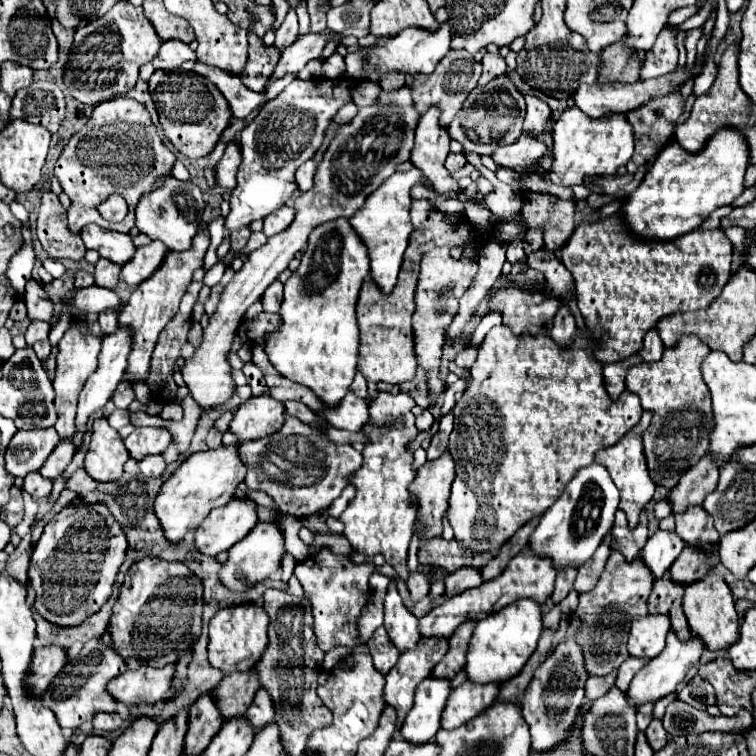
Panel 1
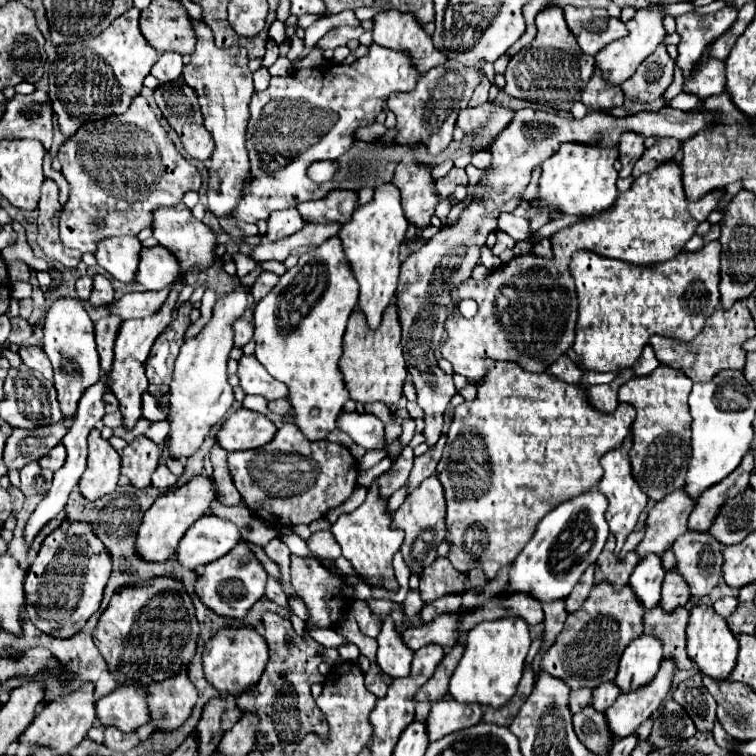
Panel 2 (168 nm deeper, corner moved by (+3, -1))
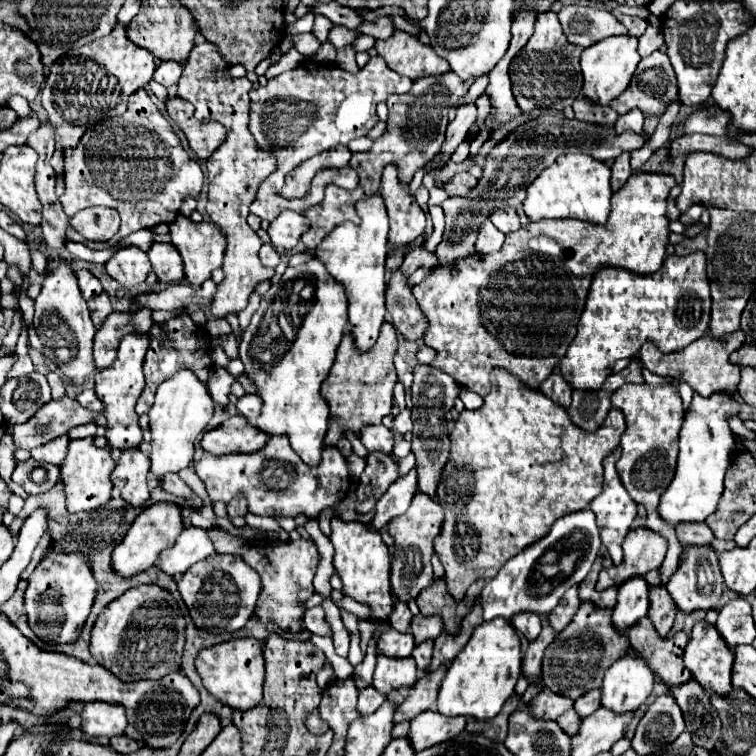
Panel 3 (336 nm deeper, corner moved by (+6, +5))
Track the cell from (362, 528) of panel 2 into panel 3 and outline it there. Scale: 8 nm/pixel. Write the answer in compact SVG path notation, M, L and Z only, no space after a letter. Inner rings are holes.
M332 517L330 521L332 533L330 541L334 543L334 567L342 579L342 593L354 597L360 603L368 603L372 607L370 619L384 621L392 613L392 589L390 589L390 553L386 543L380 537L380 531L374 531L370 523L362 521L342 521L340 517Z

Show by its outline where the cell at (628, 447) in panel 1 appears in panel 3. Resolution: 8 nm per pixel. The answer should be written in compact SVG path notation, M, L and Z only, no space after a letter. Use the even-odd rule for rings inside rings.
M620 447L614 449L614 453L610 453L606 459L604 459L604 489L598 497L592 499L590 503L590 509L596 513L596 521L598 521L598 527L600 527L600 535L602 535L602 543L604 547L608 549L614 565L620 565L622 561L622 539L626 537L628 529L632 527L632 521L636 517L636 503L632 501L630 493L624 489L618 473L616 473L616 461L620 457Z

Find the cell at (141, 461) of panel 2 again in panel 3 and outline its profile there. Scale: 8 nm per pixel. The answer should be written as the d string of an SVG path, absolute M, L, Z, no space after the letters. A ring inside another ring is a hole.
M132 447L122 451L110 479L128 503L144 505L150 499L148 473L150 473L148 453L144 453L138 447Z

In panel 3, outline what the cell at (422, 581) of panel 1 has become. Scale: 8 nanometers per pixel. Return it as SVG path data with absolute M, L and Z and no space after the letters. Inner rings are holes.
M396 601L396 603L394 603L394 611L392 611L392 615L390 615L390 625L392 625L396 631L400 631L400 633L408 633L410 621L412 621L412 613L410 613L408 603Z

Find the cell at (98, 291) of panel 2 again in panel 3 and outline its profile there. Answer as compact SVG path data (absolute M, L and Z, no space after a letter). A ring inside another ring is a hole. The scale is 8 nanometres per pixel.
M106 291L100 293L100 297L94 297L92 301L88 301L88 309L90 309L90 317L94 321L96 327L102 325L102 321L112 313L112 307L110 307L110 297Z

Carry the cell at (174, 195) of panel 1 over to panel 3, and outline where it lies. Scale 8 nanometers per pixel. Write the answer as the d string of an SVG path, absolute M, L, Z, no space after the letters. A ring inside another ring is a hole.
M184 215L176 217L176 221L168 227L172 245L182 255L188 283L202 285L210 279L210 273L222 265L222 255L226 249L224 233L212 223L194 223Z

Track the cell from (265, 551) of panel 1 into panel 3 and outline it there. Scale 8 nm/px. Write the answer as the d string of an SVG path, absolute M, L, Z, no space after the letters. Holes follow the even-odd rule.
M214 553L198 561L178 579L178 589L196 625L208 631L238 631L252 617L262 583L260 575L238 555Z

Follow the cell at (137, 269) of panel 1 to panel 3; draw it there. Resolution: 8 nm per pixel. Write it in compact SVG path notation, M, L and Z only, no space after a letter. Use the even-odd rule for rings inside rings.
M154 243L148 251L148 257L152 263L152 271L162 285L170 285L184 279L182 259L172 243Z

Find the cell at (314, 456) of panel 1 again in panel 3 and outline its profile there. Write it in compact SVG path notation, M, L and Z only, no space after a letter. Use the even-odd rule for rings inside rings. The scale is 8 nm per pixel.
M270 437L266 447L256 453L230 453L224 457L204 453L200 463L196 463L196 475L206 483L212 501L228 503L242 495L248 501L250 513L264 517L318 517L322 509L338 505L350 489L346 459L336 447L324 445L320 465L310 467L296 457L296 451L288 445L288 437ZM274 461L282 465L276 465Z

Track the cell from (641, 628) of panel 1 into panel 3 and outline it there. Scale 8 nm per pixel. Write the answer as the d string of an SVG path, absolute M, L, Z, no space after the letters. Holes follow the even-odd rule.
M628 651L624 659L616 661L604 675L602 705L616 711L636 711L652 693L654 673L648 669L648 661L638 653Z

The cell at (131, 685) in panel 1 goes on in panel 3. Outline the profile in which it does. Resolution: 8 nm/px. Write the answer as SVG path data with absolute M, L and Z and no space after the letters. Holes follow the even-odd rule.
M104 701L88 703L82 709L80 729L88 737L114 737L124 735L128 719L122 705L104 705Z

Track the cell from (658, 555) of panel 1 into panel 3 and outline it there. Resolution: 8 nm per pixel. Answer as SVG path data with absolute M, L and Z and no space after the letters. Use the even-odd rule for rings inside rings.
M630 577L618 589L618 603L614 607L612 621L618 629L632 627L640 617L644 617L650 609L648 601L648 581L644 577Z

